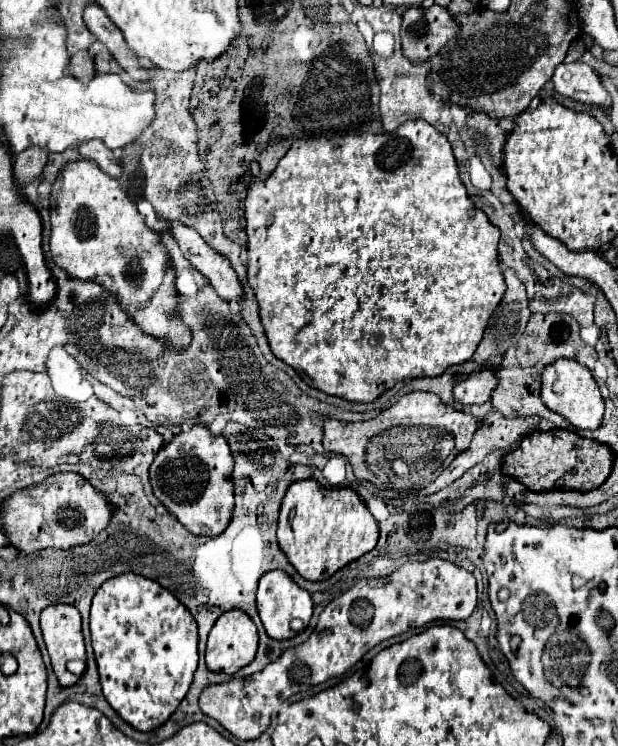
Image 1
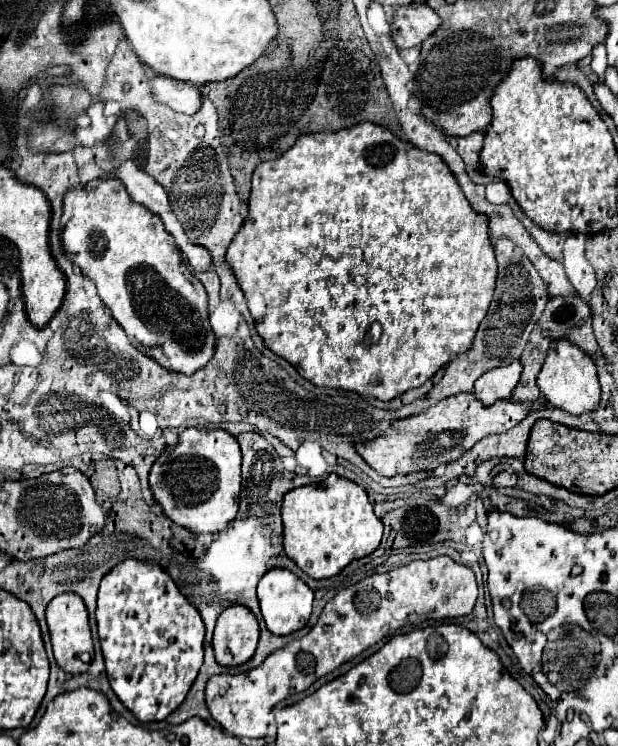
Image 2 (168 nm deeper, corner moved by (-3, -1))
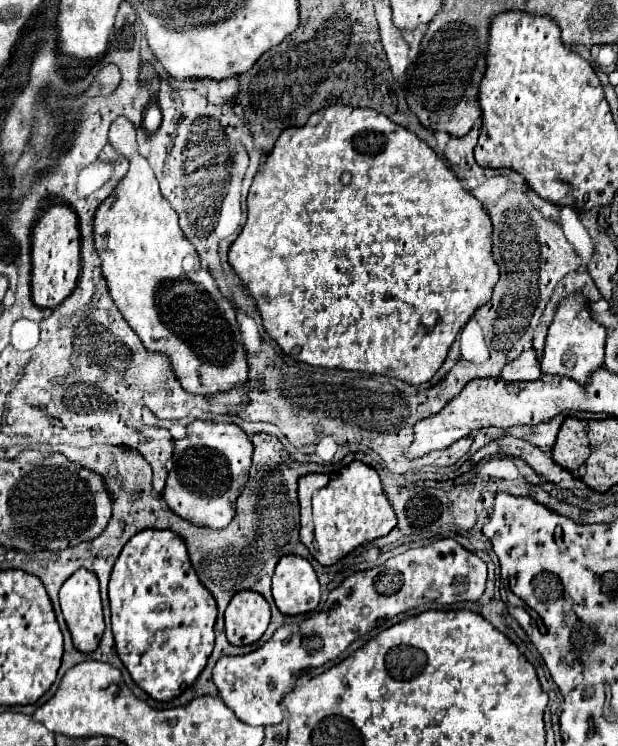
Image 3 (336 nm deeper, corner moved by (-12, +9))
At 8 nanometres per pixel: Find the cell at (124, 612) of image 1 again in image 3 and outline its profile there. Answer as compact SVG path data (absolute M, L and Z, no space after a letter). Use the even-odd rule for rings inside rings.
M146 530L132 536L122 548L108 584L112 632L116 650L130 672L136 686L140 686L156 702L172 702L186 692L204 670L212 648L214 648L214 622L216 622L216 600L200 584L184 548L184 540L168 530Z

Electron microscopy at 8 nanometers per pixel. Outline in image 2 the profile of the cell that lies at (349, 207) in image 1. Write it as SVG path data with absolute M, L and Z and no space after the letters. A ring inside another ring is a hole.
M359 122L347 130L301 134L295 146L289 148L285 154L261 162L255 168L249 196L249 214L243 226L239 228L239 234L235 234L231 246L227 248L225 258L227 264L233 268L233 274L247 298L251 316L255 320L259 336L263 338L265 348L285 358L291 366L297 368L297 372L303 378L311 380L315 386L343 388L349 392L357 392L361 396L369 394L389 402L405 394L407 390L421 386L441 366L449 364L455 354L461 354L463 350L471 348L477 326L481 318L487 314L497 280L497 260L487 232L489 232L489 220L469 206L455 176L451 174L447 164L439 160L439 156L397 138L383 126L371 122ZM373 322L379 322L383 332L381 340L369 344L365 336Z

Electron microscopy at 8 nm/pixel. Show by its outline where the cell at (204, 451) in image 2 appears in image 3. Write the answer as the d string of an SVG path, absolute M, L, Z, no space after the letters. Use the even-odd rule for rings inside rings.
M196 420L188 426L186 436L174 442L172 470L168 472L166 488L162 492L164 502L172 512L194 524L224 528L234 518L236 498L248 482L250 462L252 442L240 426Z

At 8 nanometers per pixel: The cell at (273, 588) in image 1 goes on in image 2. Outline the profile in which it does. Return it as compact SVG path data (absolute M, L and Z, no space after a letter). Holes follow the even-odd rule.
M283 568L269 570L263 576L263 580L259 582L257 596L259 596L259 604L261 604L261 612L263 612L265 624L277 636L287 636L291 632L301 630L307 624L309 616L311 616L313 590L299 576L291 574L289 570L283 570Z

